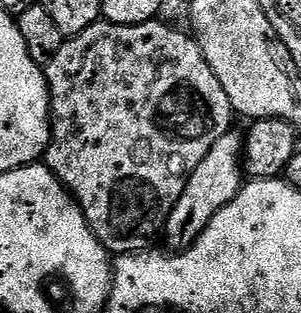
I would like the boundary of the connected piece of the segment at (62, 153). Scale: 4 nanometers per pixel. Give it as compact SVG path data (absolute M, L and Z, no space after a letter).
M155 18L143 24L132 26L120 26L119 24L107 24L99 22L88 26L79 36L71 36L63 39L62 45L53 49L54 57L50 65L45 65L46 82L50 85L50 107L52 109L52 135L50 145L46 148L44 163L63 184L66 191L78 201L79 208L86 215L86 221L90 223L90 229L96 234L96 238L106 251L111 254L129 254L131 252L145 252L151 247L154 239L161 237L166 231L166 223L180 198L186 189L186 179L193 174L196 166L204 162L208 150L220 142L225 132L231 131L236 113L232 102L228 102L228 94L224 94L224 86L220 86L220 78L208 66L204 58L201 46L189 31L181 32L170 24L161 24L161 19Z

